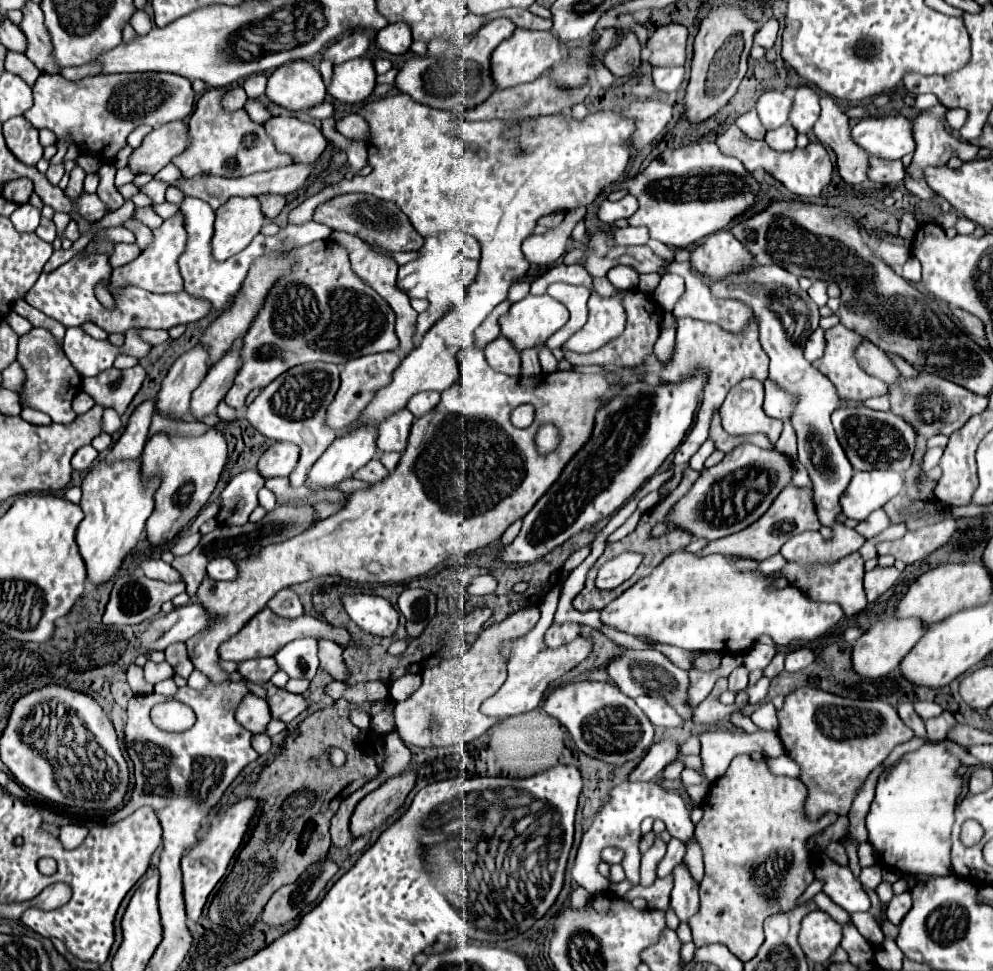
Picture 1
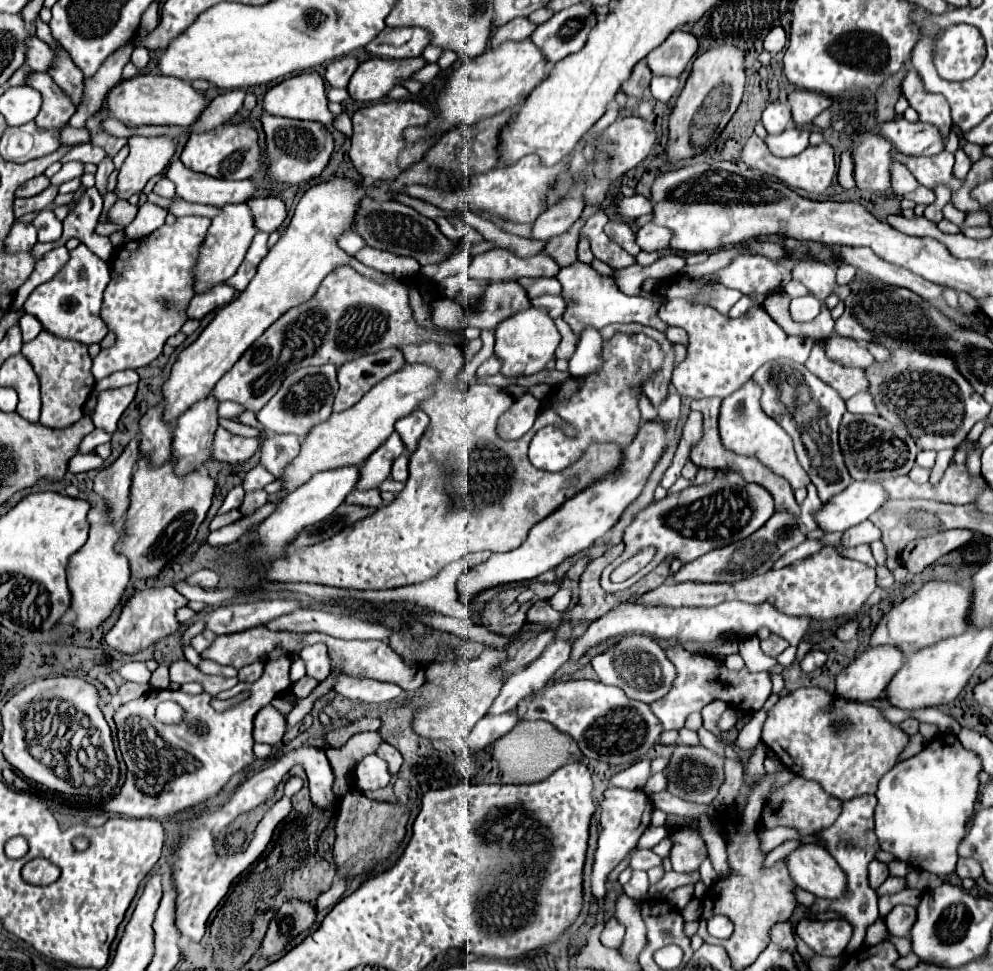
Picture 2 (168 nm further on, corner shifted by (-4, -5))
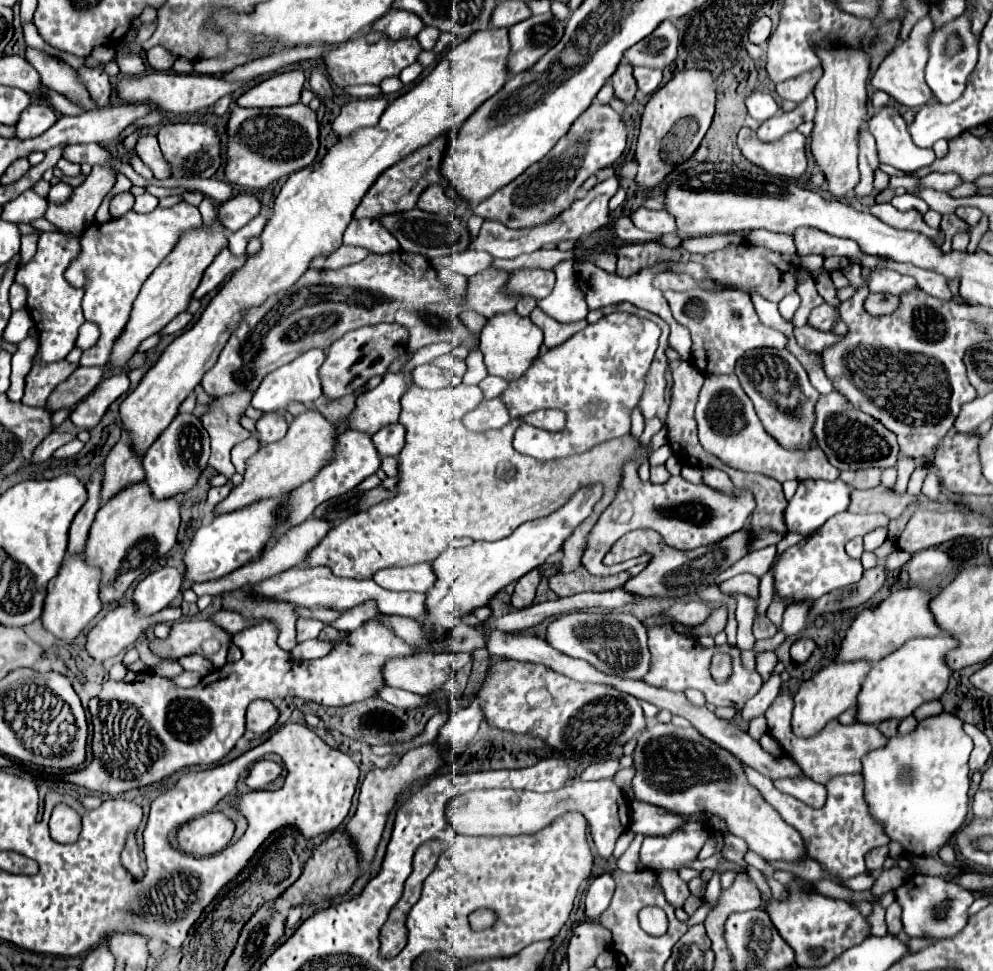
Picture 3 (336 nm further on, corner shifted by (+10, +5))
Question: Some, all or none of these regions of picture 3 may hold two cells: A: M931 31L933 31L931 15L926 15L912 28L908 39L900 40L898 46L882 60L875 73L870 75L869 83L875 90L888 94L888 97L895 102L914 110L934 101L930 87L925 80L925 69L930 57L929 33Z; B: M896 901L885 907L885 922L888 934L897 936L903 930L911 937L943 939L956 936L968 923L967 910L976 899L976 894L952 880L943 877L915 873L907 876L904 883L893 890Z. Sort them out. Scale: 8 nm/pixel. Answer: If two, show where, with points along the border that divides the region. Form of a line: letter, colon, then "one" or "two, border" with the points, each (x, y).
A: one
B: two, border (894, 901), (901, 908), (900, 920), (903, 929)

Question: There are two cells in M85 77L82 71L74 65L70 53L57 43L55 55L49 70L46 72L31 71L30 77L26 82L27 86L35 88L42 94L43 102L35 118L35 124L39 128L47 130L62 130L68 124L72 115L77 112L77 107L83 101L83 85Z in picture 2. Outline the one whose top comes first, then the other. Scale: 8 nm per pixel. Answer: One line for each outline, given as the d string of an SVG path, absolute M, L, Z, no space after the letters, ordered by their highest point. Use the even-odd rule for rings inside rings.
M57 43L55 48L55 55L49 70L46 71L50 74L55 85L66 93L67 97L75 103L77 107L83 101L83 85L85 77L82 71L74 65L73 58L70 53Z
M31 71L26 85L42 94L43 102L35 118L35 124L39 128L60 131L77 112L75 103L63 93L62 89L59 89L59 86L55 85L47 72Z

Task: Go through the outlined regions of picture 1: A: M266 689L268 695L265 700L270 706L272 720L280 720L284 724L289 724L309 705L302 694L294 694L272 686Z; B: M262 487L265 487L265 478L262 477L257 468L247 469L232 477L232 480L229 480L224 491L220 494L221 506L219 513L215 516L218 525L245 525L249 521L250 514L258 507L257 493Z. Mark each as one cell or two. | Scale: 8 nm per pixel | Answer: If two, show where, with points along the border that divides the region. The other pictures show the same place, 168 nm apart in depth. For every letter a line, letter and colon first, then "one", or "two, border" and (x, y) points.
A: one
B: one

